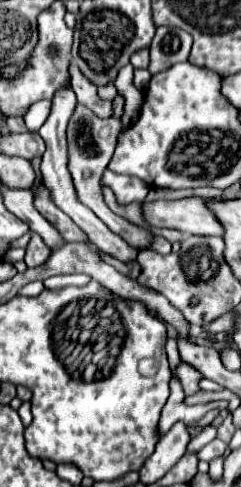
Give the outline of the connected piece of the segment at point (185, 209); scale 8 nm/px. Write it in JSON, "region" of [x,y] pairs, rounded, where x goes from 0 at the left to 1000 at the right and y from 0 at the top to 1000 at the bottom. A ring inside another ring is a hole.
{"region":[[[842,407],[593,415],[602,448],[651,468],[726,468],[817,485],[925,485],[925,464]]]}

